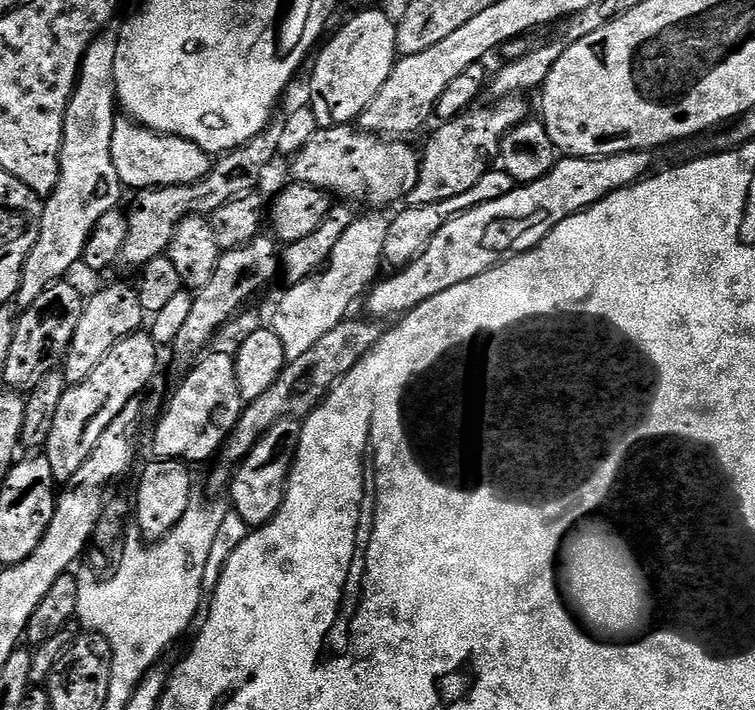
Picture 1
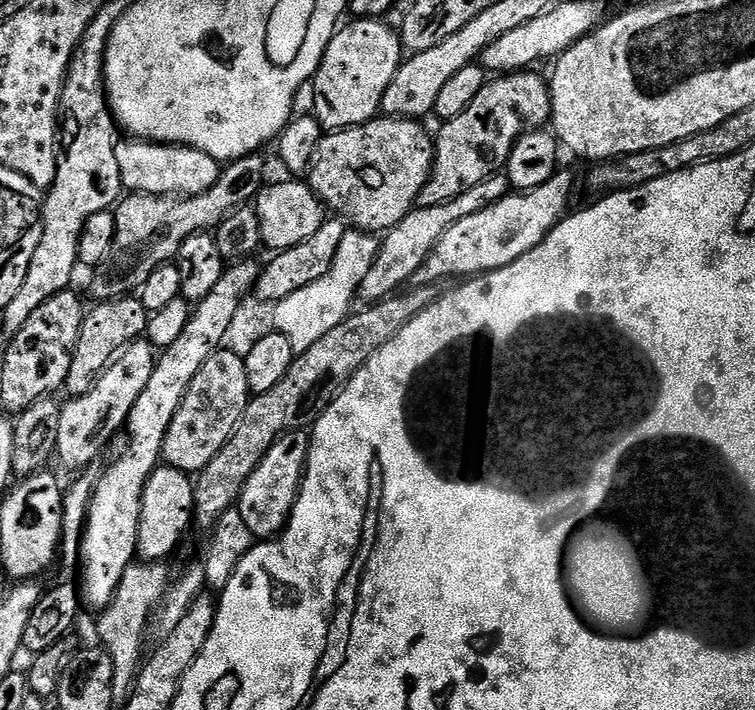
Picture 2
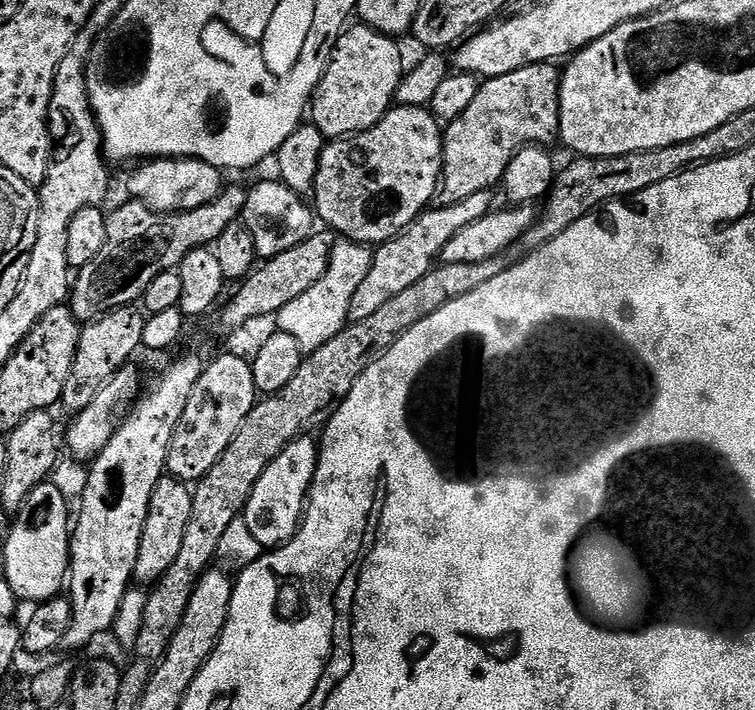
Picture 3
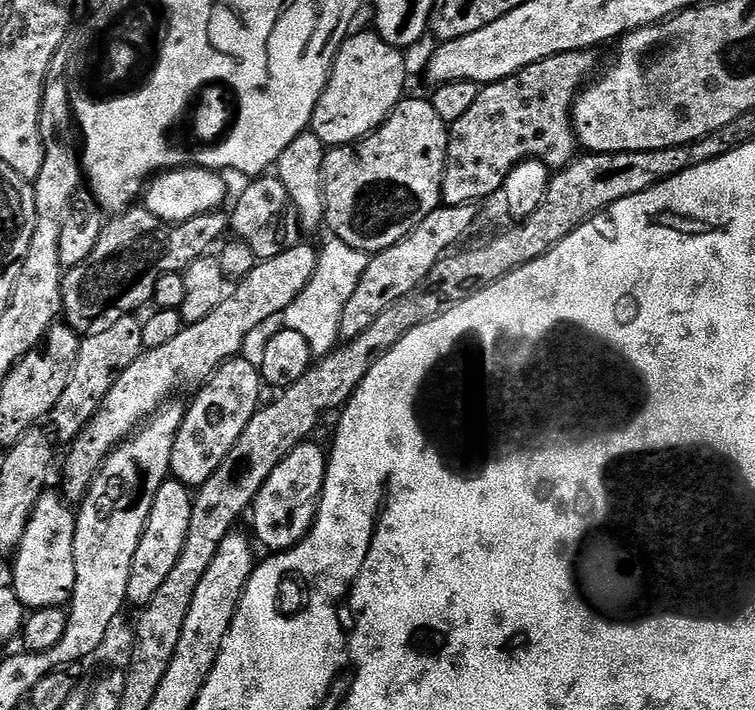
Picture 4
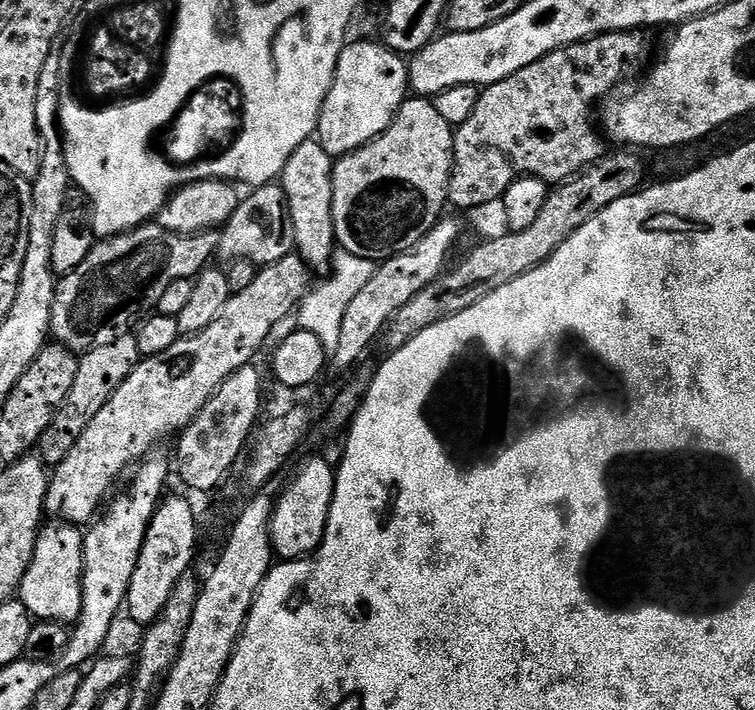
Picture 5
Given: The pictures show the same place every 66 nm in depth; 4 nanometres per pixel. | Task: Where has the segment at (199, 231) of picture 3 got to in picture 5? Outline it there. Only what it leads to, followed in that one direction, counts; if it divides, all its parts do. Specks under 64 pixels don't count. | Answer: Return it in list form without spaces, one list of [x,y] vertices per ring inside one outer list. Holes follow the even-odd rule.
[[[156,222],[132,228],[128,232],[119,232],[117,236],[93,243],[90,254],[86,254],[86,262],[82,262],[82,266],[59,277],[52,307],[51,339],[55,343],[66,345],[72,352],[83,354],[91,348],[106,346],[109,342],[129,335],[131,328],[128,327],[132,323],[135,325],[145,314],[151,313],[155,309],[158,298],[162,298],[163,292],[172,283],[179,280],[192,280],[199,276],[213,263],[219,251],[219,231],[195,232],[192,236],[179,236],[177,232],[168,232]]]

